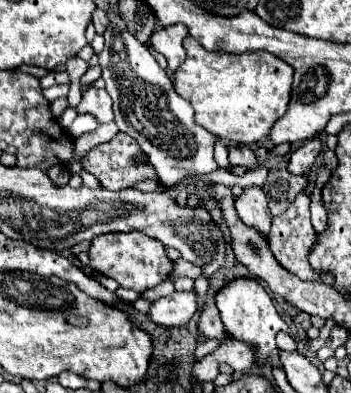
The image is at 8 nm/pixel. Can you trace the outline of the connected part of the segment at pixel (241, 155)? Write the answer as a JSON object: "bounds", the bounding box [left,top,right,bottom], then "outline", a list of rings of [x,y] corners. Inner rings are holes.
{"bounds":[229,144,259,170],"outline":[[[239,144],[229,146],[229,162],[231,166],[243,166],[247,170],[253,170],[259,166],[255,154],[247,146],[239,146]]]}

